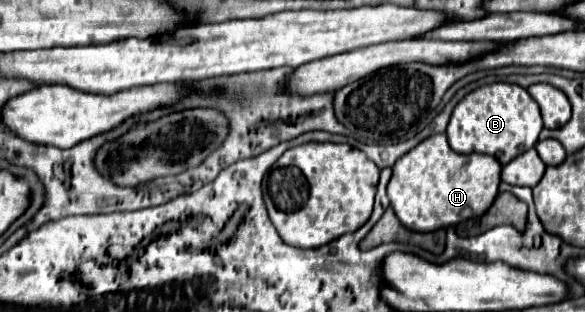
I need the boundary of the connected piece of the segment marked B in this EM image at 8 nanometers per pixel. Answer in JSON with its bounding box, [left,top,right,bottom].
[446,83,542,165]

